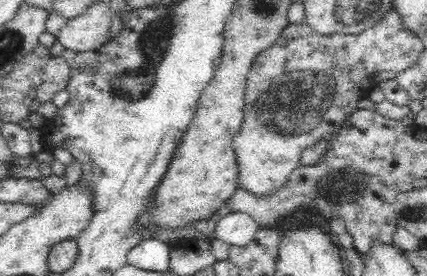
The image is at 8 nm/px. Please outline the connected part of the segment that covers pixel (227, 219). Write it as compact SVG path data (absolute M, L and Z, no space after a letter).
M230 212L216 221L214 236L228 245L242 247L253 240L260 228L247 213Z

